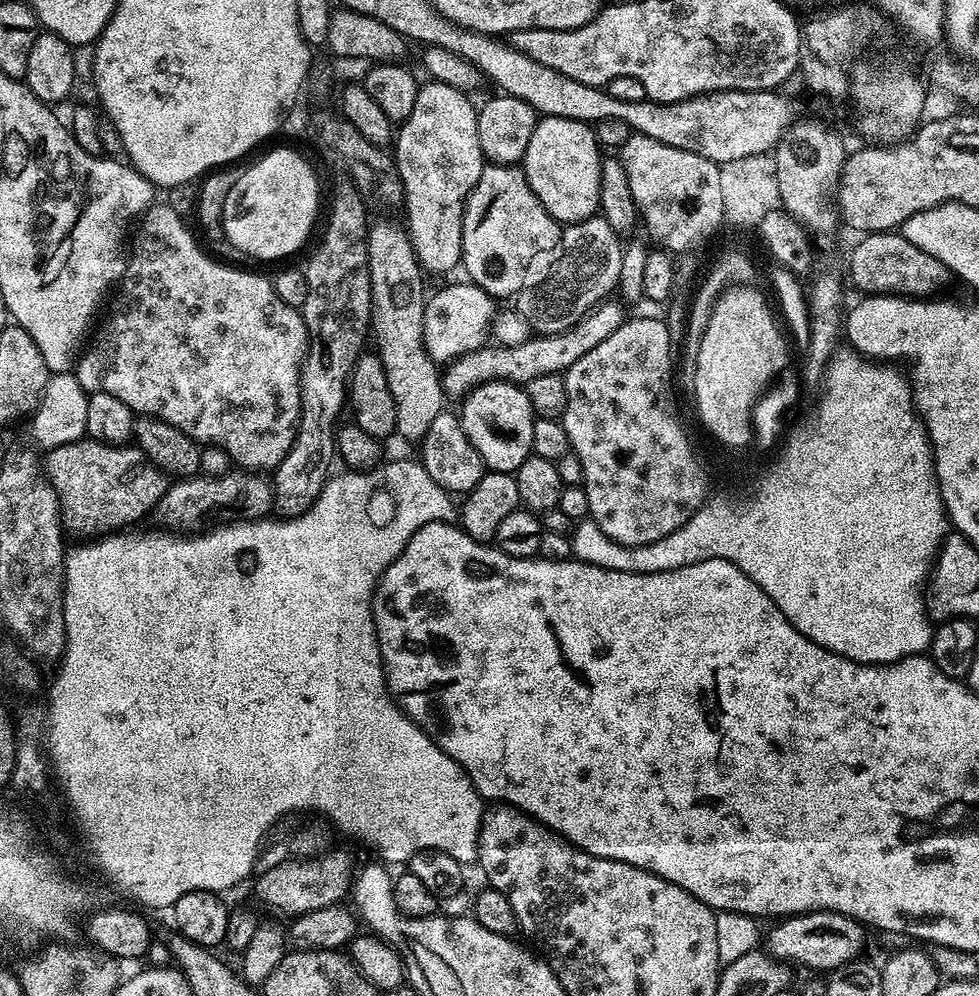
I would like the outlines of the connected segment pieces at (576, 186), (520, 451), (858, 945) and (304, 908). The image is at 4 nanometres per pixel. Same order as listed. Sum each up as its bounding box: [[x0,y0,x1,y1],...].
[[522,117,602,225],[458,380,537,474],[766,912,865,974],[256,849,354,918]]

